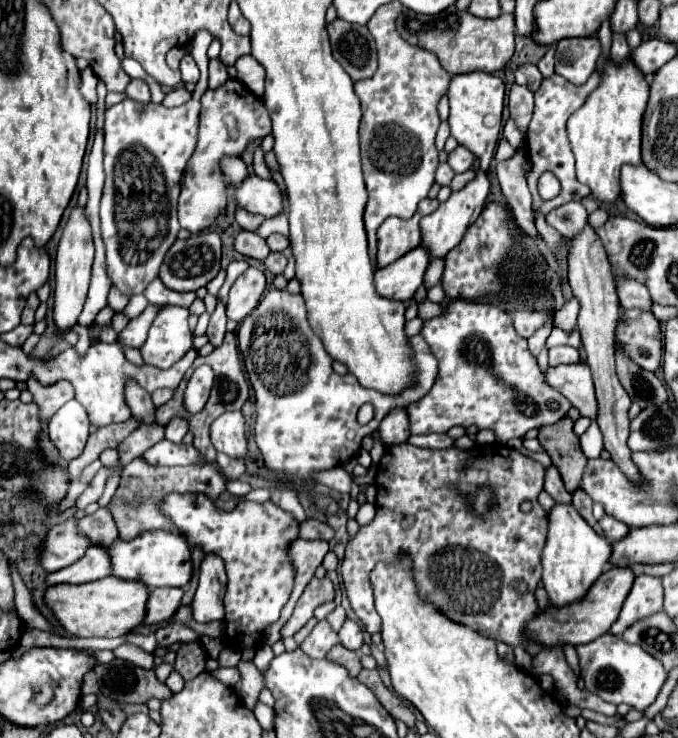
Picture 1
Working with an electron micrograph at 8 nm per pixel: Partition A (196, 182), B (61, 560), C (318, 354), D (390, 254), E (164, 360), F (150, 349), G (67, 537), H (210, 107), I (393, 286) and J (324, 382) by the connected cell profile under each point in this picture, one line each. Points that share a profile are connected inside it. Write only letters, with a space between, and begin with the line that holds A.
A H
B G
C J
D
E F
I

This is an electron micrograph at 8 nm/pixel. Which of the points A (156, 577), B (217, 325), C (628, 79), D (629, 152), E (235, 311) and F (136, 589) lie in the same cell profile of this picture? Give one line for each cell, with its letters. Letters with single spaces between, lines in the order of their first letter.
A
B
C D
E
F

